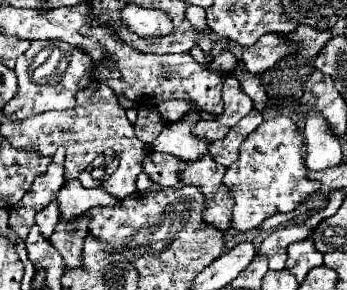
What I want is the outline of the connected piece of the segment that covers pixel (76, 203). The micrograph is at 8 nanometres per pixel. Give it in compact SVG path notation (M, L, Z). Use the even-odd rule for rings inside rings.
M73 180L71 184L63 186L57 196L59 202L59 214L63 220L73 220L75 216L81 216L85 210L93 206L115 206L118 200L107 192L101 192L101 188L87 190L81 186L81 182Z

